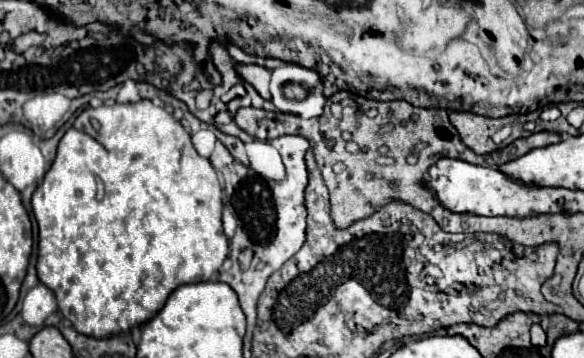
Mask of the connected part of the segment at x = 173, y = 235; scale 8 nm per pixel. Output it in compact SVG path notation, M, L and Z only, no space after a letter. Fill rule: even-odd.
M140 100L140 102L131 104L114 102L110 106L102 104L98 108L88 106L74 120L74 128L68 128L68 132L62 136L62 140L58 144L58 154L56 154L50 170L46 172L44 180L38 184L36 192L32 194L32 212L38 222L38 264L36 264L36 270L38 270L40 282L50 286L50 290L54 290L54 294L58 298L58 308L64 314L64 318L68 318L80 334L94 336L94 338L108 338L110 334L128 332L130 328L142 326L146 320L150 320L164 306L170 292L174 288L178 288L180 284L194 284L194 282L202 282L202 280L206 282L206 280L214 278L214 274L222 266L224 258L228 256L228 238L222 232L222 188L220 188L216 170L212 168L210 160L202 158L194 150L194 146L190 142L190 134L184 130L184 126L170 112L154 106L150 100ZM90 118L96 118L100 122L100 130L98 130L100 144L94 140L96 130L90 126ZM96 178L100 178L106 188L106 194L102 200L96 200Z

